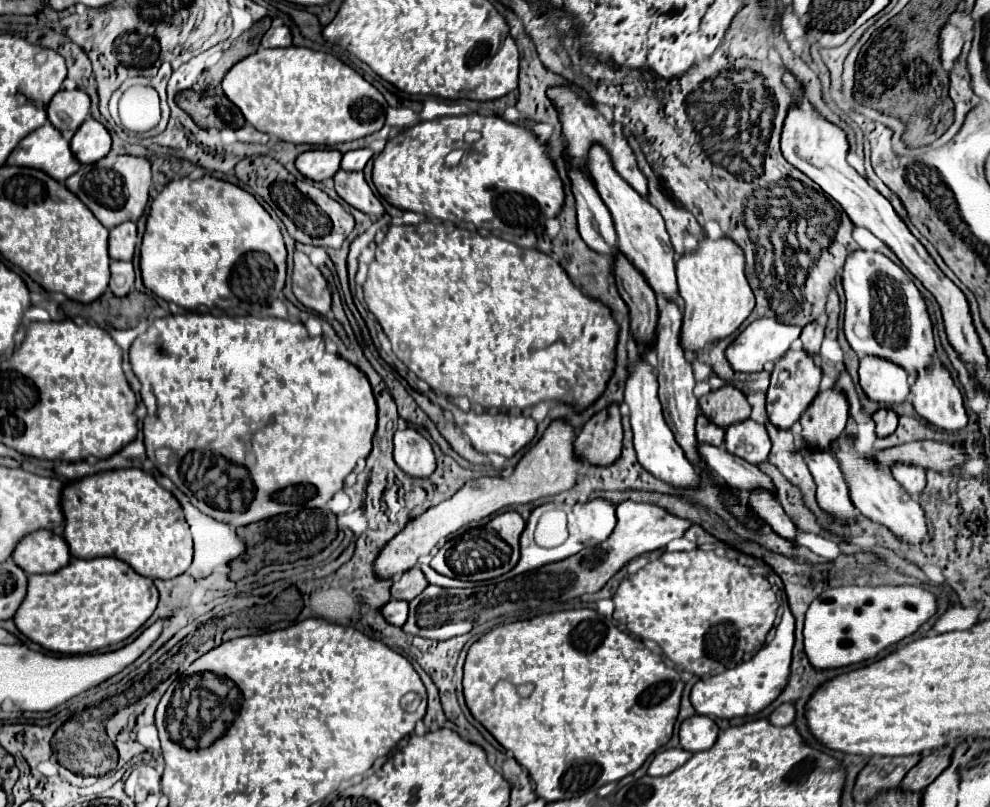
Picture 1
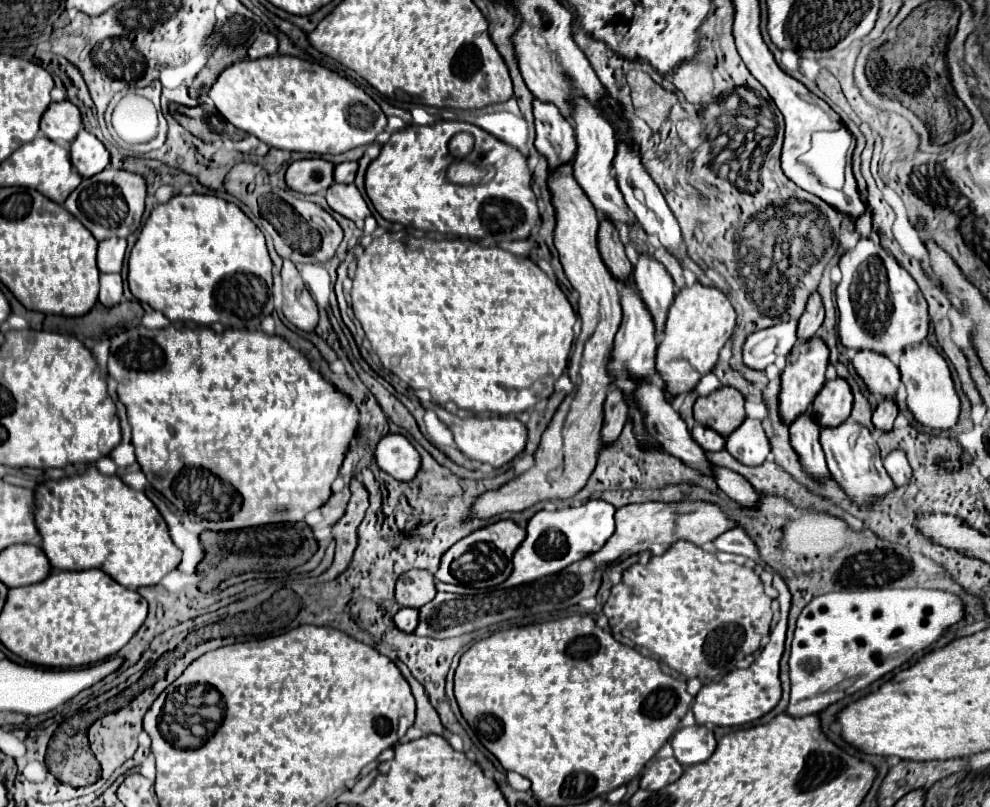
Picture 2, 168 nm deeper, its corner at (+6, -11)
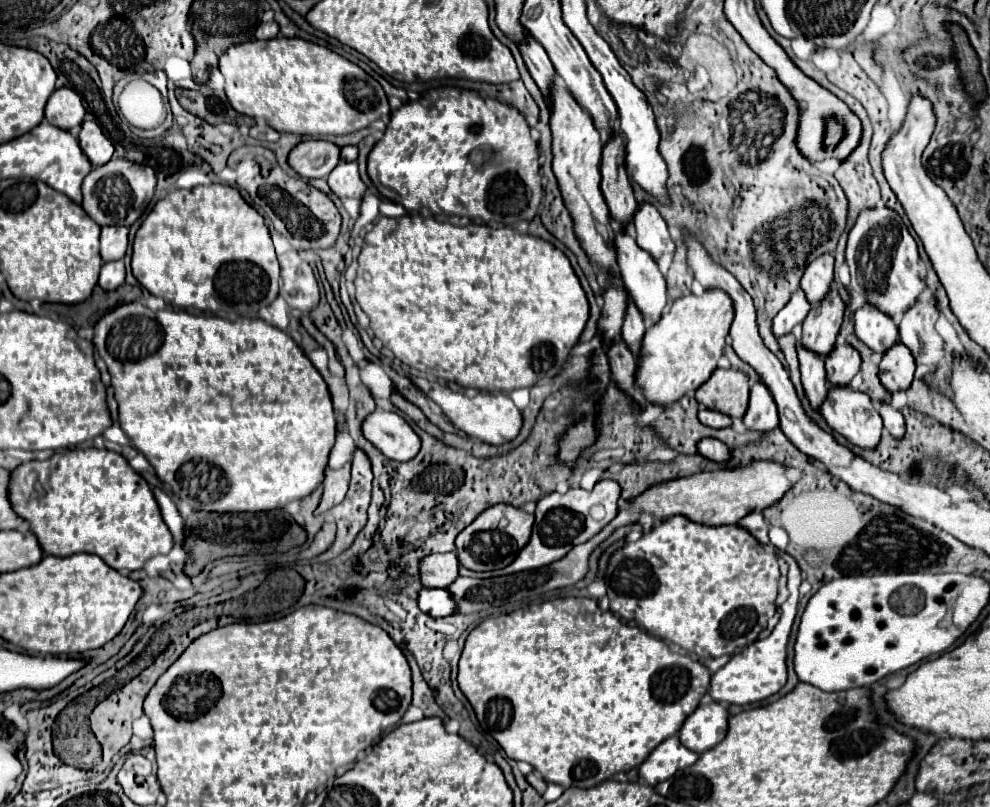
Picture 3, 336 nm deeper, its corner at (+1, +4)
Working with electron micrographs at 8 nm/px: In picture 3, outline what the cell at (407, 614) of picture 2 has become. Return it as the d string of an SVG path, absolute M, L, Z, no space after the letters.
M421 588L419 590L419 598L417 598L417 606L421 612L429 614L429 616L449 616L455 614L455 604L449 598L447 590L431 590L431 588Z

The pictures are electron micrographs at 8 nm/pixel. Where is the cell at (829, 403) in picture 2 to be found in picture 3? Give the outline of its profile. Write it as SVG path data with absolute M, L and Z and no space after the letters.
M849 344L835 346L829 358L825 358L825 370L827 370L827 382L831 386L851 386L851 380L857 376L861 366L859 352L851 348Z

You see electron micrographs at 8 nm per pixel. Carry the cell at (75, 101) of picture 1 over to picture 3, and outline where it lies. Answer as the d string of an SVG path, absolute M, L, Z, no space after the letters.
M59 88L51 94L45 106L45 120L57 128L71 130L83 122L85 108L77 92L71 88Z

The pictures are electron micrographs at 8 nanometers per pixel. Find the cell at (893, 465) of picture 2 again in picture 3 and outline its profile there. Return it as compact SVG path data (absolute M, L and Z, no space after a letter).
M881 404L879 406L879 414L881 414L883 424L889 430L889 434L893 438L901 440L905 436L905 420L903 420L903 414L899 410L893 410L889 404Z

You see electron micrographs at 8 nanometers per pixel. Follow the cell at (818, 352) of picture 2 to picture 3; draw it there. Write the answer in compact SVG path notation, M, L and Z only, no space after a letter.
M831 288L829 296L809 310L809 316L803 322L801 346L827 358L835 346L835 338L843 322L843 308L845 304L837 290Z

